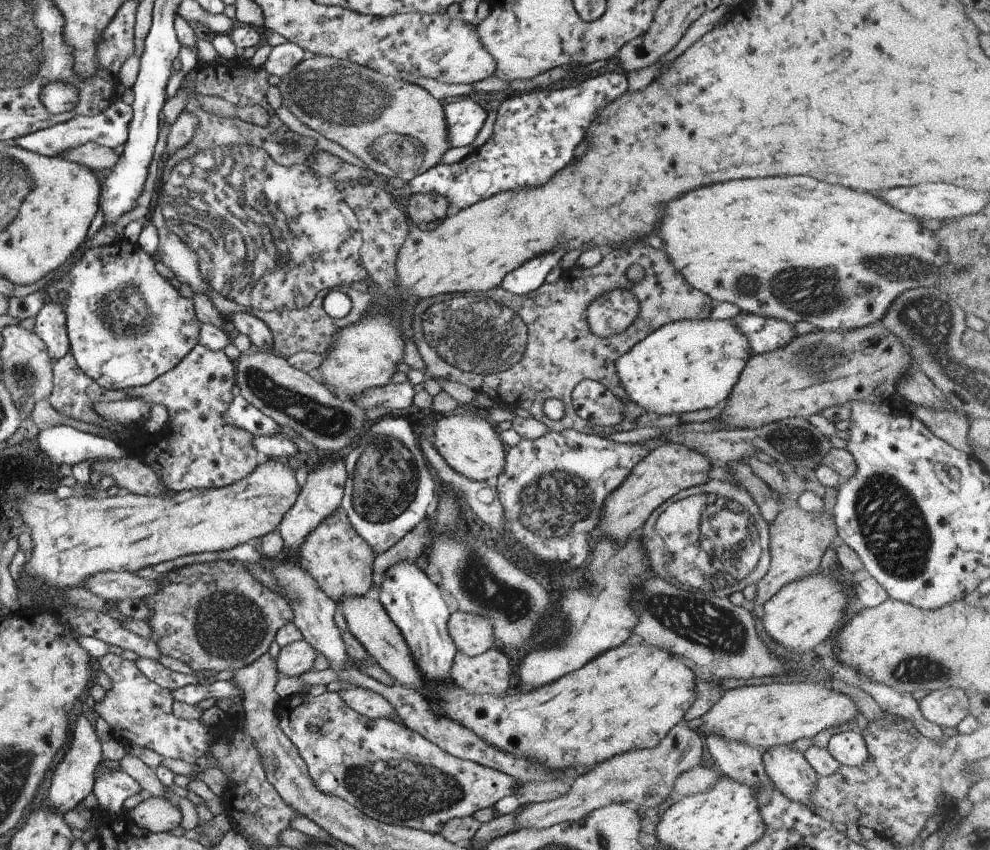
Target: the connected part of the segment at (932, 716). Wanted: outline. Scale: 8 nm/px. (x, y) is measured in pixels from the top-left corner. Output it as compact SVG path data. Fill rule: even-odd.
M957 688L932 691L918 706L922 717L941 728L955 728L970 713L968 696Z

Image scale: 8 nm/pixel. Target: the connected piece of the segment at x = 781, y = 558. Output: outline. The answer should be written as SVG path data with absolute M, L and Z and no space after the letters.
M792 506L780 511L770 526L770 566L768 572L757 583L757 594L754 603L746 603L744 607L754 612L755 606L764 606L770 598L774 598L784 586L804 578L815 572L820 566L822 556L834 542L838 542L838 528L834 522L834 514L830 512L806 512L800 507Z

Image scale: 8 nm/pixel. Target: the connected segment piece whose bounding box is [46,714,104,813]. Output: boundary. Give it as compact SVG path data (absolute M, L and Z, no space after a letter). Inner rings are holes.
M84 714L76 716L70 747L62 761L54 768L54 775L52 776L48 798L46 799L48 806L64 813L79 806L92 792L98 766L103 760L100 738L96 735L95 728L88 722Z

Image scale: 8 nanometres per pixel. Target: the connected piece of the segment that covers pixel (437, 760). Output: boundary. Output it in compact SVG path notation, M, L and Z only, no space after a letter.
M327 691L314 697L301 692L280 698L277 707L275 712L279 726L296 746L318 791L339 797L368 817L385 824L439 834L453 819L470 817L476 811L490 808L501 798L512 795L517 787L515 782L520 781L498 770L447 754L399 720L370 721L349 708L338 693Z

